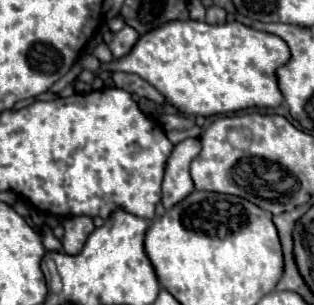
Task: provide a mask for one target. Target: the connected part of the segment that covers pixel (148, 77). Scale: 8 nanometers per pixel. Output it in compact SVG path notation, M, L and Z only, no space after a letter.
M176 20L142 34L126 56L110 62L108 66L114 70L136 74L142 80L150 82L166 98L168 104L172 104L186 116L214 116L238 112L244 108L278 106L282 102L282 94L278 90L274 70L288 62L288 58L290 50L282 38L268 32L258 32L240 22L212 26L198 20Z

